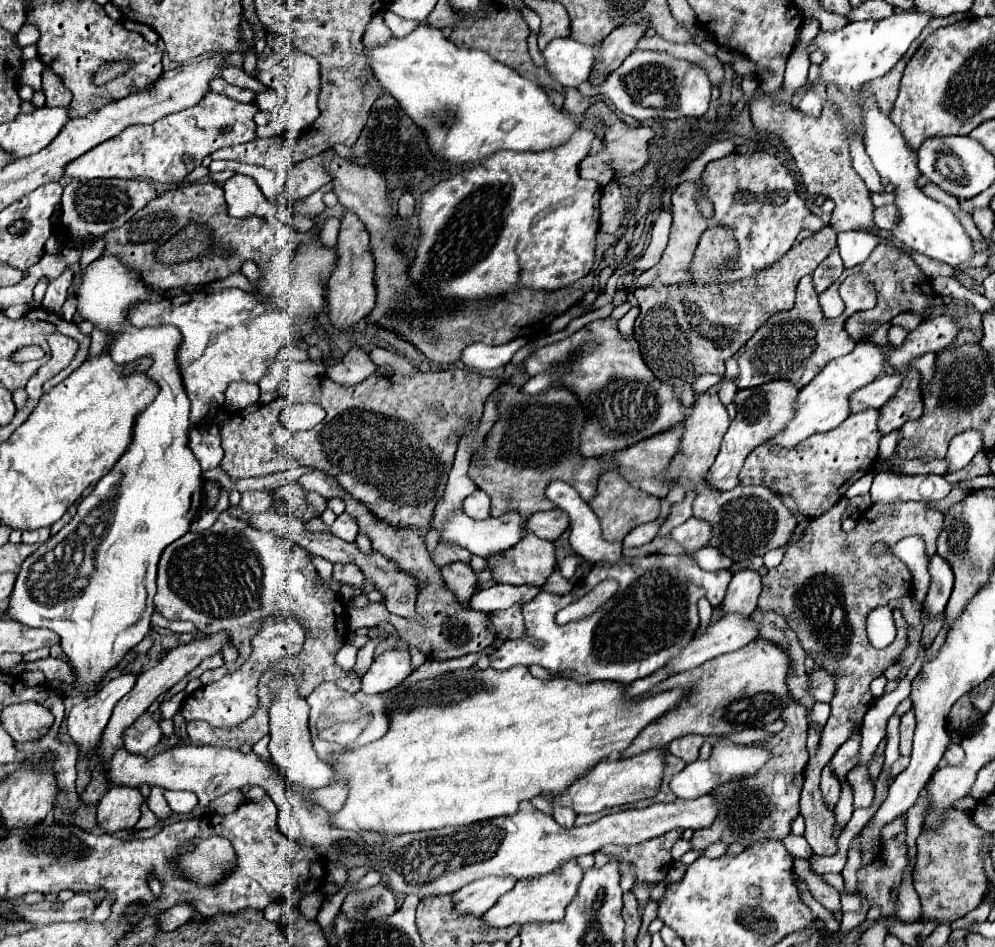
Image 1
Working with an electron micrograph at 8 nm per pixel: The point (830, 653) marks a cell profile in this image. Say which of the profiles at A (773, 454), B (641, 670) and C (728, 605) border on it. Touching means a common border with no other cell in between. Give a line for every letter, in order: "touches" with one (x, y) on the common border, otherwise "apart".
A: touches (828, 509)
B: apart
C: touches (760, 592)

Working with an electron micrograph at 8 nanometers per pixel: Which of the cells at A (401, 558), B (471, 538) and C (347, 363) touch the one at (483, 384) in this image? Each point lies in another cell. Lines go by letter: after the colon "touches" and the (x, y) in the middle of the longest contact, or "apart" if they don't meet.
A: touches (379, 517)
B: touches (445, 486)
C: touches (349, 385)

